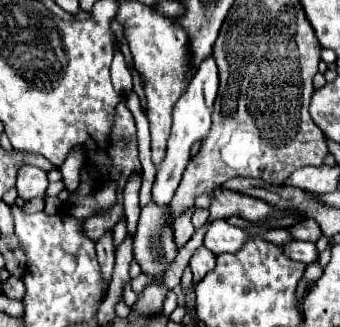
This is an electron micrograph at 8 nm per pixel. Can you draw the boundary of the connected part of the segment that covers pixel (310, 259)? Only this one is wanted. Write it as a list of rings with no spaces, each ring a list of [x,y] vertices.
[[[295,240],[291,244],[285,244],[283,246],[285,254],[293,260],[299,260],[299,262],[305,262],[305,264],[313,264],[317,262],[319,254],[317,254],[317,248],[313,242],[301,242],[301,240]]]

